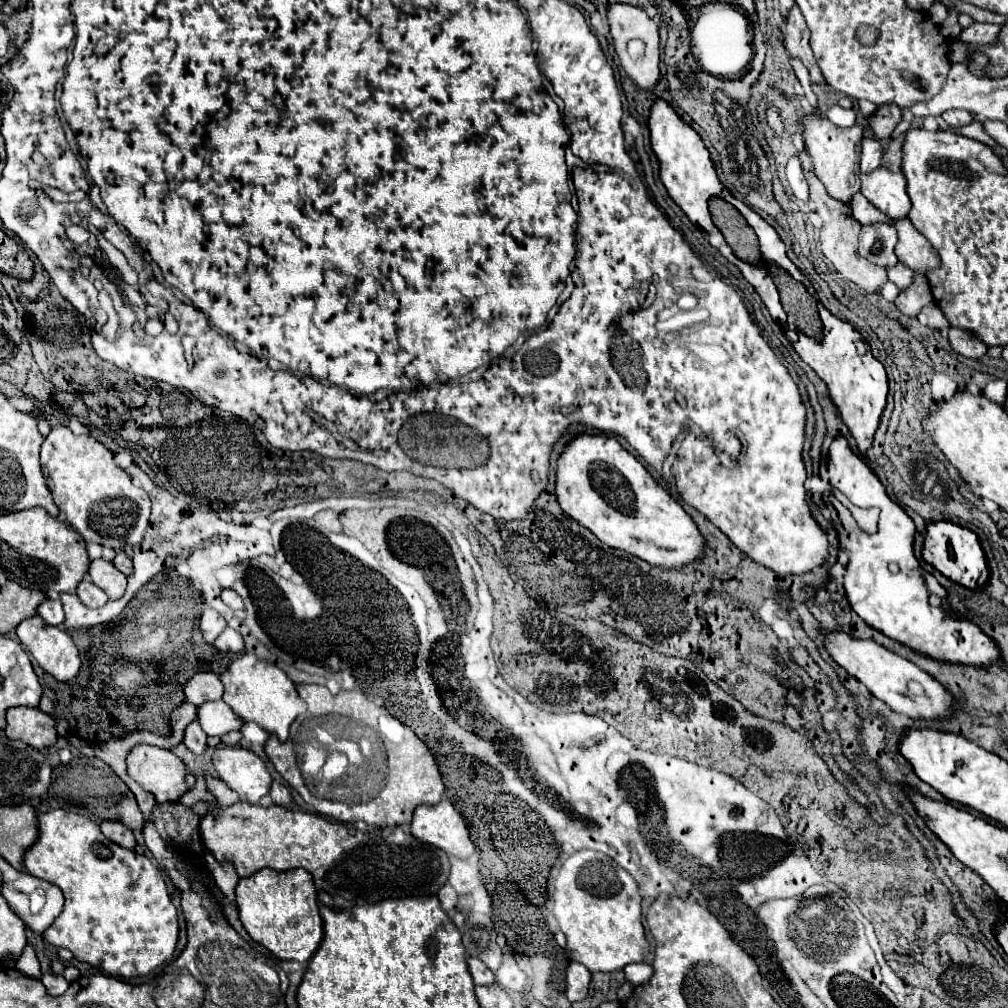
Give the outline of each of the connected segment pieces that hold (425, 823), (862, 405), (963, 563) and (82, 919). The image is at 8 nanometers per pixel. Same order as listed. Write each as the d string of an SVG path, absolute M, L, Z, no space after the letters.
M443 798L439 804L421 804L413 812L411 834L425 844L441 848L447 856L471 858L475 846L469 840L469 830L457 808Z
M817 302L817 312L823 324L823 338L815 340L799 332L797 328L791 328L797 334L797 342L793 342L793 348L799 354L799 358L805 364L809 364L825 382L833 404L839 408L841 420L849 426L853 438L857 440L859 450L867 452L873 444L873 434L879 426L879 416L885 408L885 398L887 398L885 368L877 358L873 358L869 350L863 356L857 354L855 342L861 340L861 334L851 324L835 318L821 302Z
M947 520L927 522L927 534L921 548L921 556L927 564L937 568L949 580L959 582L961 586L983 586L983 582L987 582L989 568L987 568L987 560L979 544L979 538L971 530L957 526L953 522L947 522Z
M65 810L39 814L39 838L25 852L25 868L29 874L59 886L65 894L63 912L43 934L49 944L67 948L77 960L119 978L145 976L173 956L179 930L177 910L171 904L159 868L145 854L137 854L105 838L93 820Z

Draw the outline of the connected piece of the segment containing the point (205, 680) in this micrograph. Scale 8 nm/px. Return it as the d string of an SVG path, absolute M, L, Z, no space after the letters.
M199 672L185 684L185 698L195 706L205 704L207 700L219 700L223 692L223 682L213 672Z

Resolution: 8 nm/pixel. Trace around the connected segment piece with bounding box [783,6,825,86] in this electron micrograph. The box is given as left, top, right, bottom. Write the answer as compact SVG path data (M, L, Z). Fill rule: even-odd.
M793 6L789 18L787 18L787 32L785 32L785 48L789 50L789 54L793 58L799 58L807 70L809 70L809 78L811 78L811 84L819 84L819 86L825 86L825 78L819 70L819 66L815 64L815 58L813 58L813 52L811 52L811 46L809 46L809 30L805 26L805 18L801 14L801 10L797 6Z

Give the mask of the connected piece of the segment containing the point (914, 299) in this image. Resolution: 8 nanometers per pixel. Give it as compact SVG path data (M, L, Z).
M915 272L913 285L910 285L909 290L897 296L895 306L901 314L911 318L911 316L917 316L921 309L931 302L933 302L933 296L927 279L922 274Z

